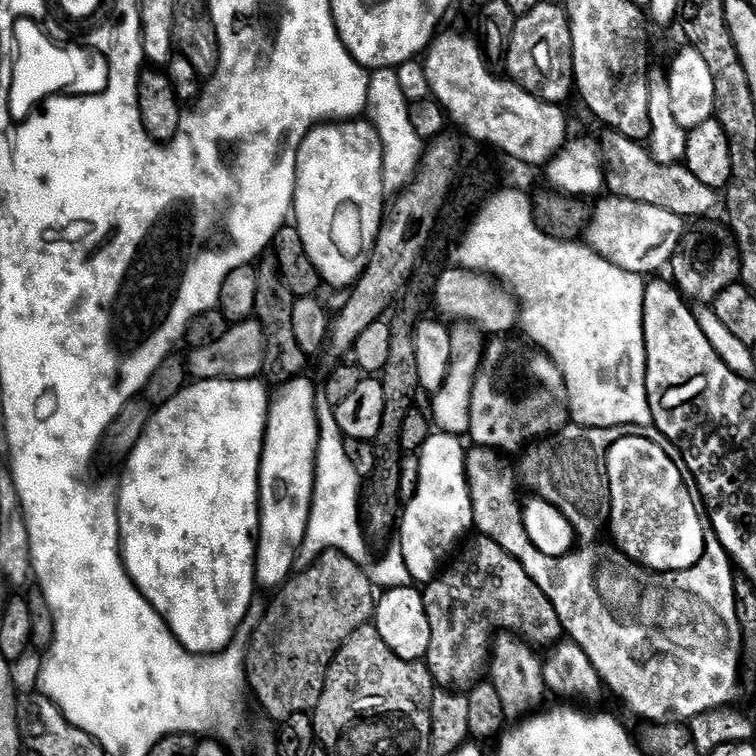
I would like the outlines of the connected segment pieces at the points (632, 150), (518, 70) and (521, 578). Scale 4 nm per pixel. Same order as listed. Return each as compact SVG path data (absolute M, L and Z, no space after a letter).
M608 130L605 133L604 140L608 143L606 160L610 165L606 176L606 188L611 195L658 206L662 210L668 210L670 214L678 214L681 218L707 217L704 215L716 204L717 189L706 186L704 182L698 182L698 178L694 178L694 174L690 174L683 163L663 165L655 161L643 143L626 138L620 132Z
M542 2L525 16L517 19L507 41L508 72L525 92L547 100L550 104L563 105L568 95L573 95L572 39L568 29L568 13L556 4Z
M477 535L464 548L464 553L436 576L423 589L424 609L430 622L430 646L426 663L428 672L433 676L435 683L444 690L468 690L485 675L490 664L490 642L487 639L488 616L492 620L499 620L500 624L511 624L512 627L521 627L521 631L532 640L545 641L549 646L555 645L561 639L562 629L558 614L545 593L538 588L526 574L526 570L502 546L492 538Z

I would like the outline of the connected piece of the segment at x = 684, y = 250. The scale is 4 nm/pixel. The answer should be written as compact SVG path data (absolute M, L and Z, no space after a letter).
M700 222L697 228L689 227L685 231L680 247L672 254L670 261L670 269L672 268L671 279L677 288L689 301L692 302L712 302L715 301L718 294L722 294L722 290L726 290L730 285L740 280L740 249L736 242L736 237L723 223L720 224L704 224L708 222Z

